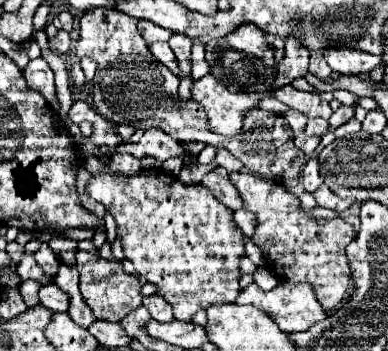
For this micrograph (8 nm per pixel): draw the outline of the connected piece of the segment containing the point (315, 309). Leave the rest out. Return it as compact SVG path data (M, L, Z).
M250 284L246 290L240 292L240 296L236 298L236 304L252 304L252 306L268 312L284 332L308 330L312 324L320 322L326 316L320 302L316 300L316 294L310 284L278 284L270 292L262 292L256 284Z

